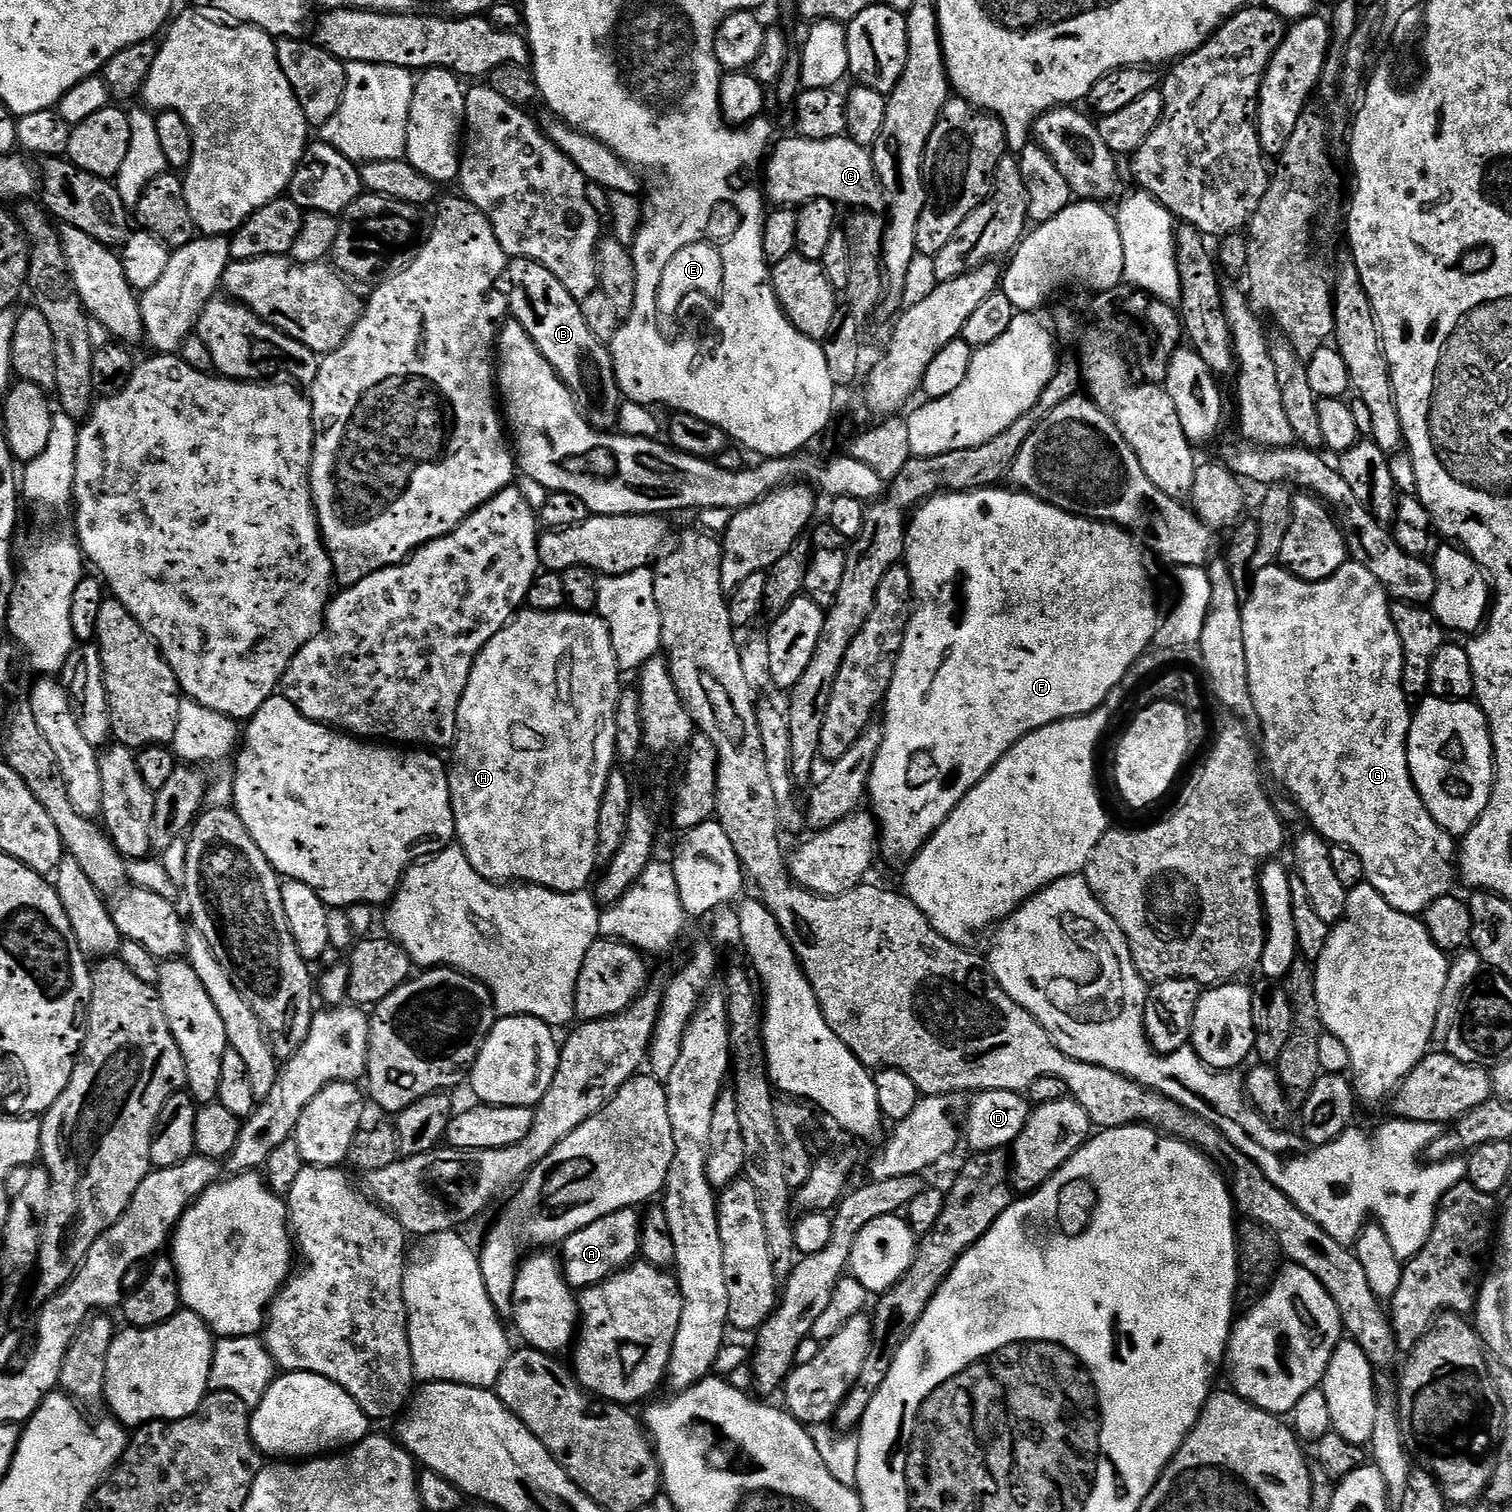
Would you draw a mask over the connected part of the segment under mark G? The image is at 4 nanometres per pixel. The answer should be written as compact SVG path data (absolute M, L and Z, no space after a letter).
M1355 562L1343 564L1339 570L1330 578L1325 580L1300 580L1293 572L1289 572L1283 566L1273 566L1262 569L1255 573L1254 579L1251 581L1250 589L1252 593L1247 593L1246 599L1242 604L1242 634L1246 642L1246 666L1248 667L1248 677L1250 678L1250 694L1252 695L1252 705L1256 711L1255 719L1260 720L1260 728L1264 731L1264 748L1262 744L1262 756L1266 761L1266 768L1273 772L1278 779L1284 783L1284 788L1300 803L1302 811L1308 815L1308 820L1313 829L1319 832L1329 844L1335 846L1341 844L1350 850L1354 850L1354 854L1358 854L1358 858L1362 858L1362 866L1364 867L1364 879L1367 883L1374 886L1374 890L1378 890L1378 894L1382 894L1386 898L1386 902L1390 902L1390 906L1394 906L1394 910L1402 910L1411 916L1420 916L1427 912L1430 905L1438 898L1449 895L1453 891L1452 883L1458 880L1458 844L1449 832L1438 826L1438 822L1434 822L1434 818L1430 814L1430 810L1426 810L1426 806L1422 802L1422 798L1418 794L1418 790L1412 781L1410 774L1410 766L1408 765L1408 731L1412 725L1413 709L1410 707L1410 697L1404 692L1404 683L1402 682L1402 674L1404 673L1404 655L1402 654L1402 642L1396 633L1396 627L1392 621L1392 609L1390 607L1390 597L1386 589L1380 585L1378 578L1374 578L1374 574L1370 574L1370 570L1366 570L1366 566Z

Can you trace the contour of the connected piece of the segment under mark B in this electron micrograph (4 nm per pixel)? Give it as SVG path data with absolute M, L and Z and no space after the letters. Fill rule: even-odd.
M513 259L506 269L506 280L512 283L506 299L513 321L520 323L538 346L538 350L559 372L582 409L588 425L597 430L612 430L619 422L622 393L614 370L612 353L605 341L594 338L586 318L582 318L580 301L542 266L533 260Z

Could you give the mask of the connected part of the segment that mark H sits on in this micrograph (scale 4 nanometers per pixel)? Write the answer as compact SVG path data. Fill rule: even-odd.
M561 610L558 612L521 611L505 628L476 655L470 670L470 682L458 706L456 742L450 749L452 764L448 768L450 802L454 810L456 840L466 854L470 866L484 880L493 882L523 882L556 892L583 892L593 883L597 871L596 843L598 842L598 810L602 806L602 790L606 790L608 775L617 763L615 748L615 714L622 691L622 669L616 660L612 632L598 614Z

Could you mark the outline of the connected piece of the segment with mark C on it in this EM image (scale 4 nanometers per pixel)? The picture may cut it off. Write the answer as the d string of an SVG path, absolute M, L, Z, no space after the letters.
M792 134L789 140L784 140L771 149L770 159L767 161L768 173L765 174L764 180L768 183L766 187L766 196L769 201L773 200L776 206L799 206L817 200L826 198L837 206L849 204L852 210L876 210L879 204L886 200L884 187L880 185L878 174L874 170L872 153L869 149L858 146L847 135L829 140L807 140L805 136Z

